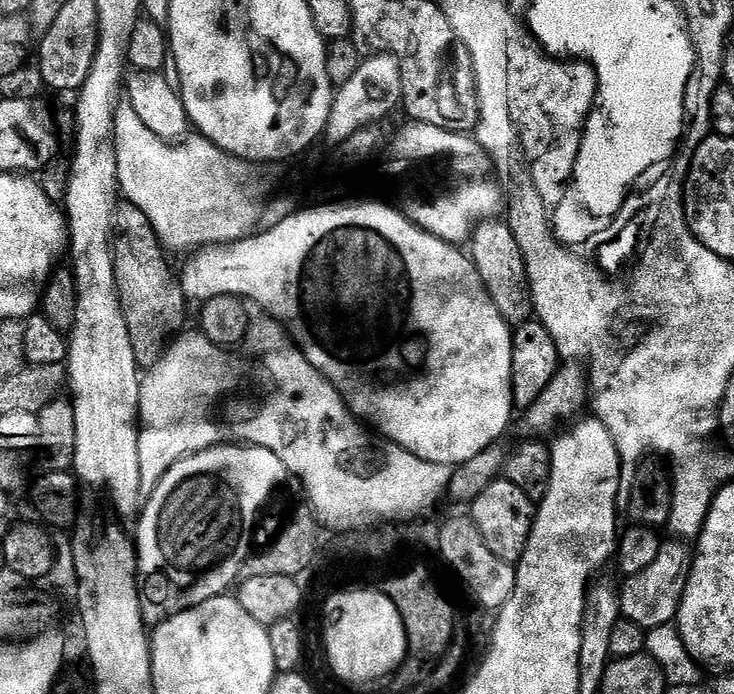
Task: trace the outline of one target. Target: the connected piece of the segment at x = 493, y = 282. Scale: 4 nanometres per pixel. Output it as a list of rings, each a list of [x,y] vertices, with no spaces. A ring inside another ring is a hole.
[[[497,218],[480,225],[472,234],[470,259],[504,321],[513,329],[520,328],[533,319],[530,285],[527,282],[526,265],[515,234],[503,219]]]

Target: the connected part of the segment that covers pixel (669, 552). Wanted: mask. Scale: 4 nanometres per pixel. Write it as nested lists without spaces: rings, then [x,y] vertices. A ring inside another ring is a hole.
[[[661,543],[654,562],[640,573],[629,575],[624,580],[624,589],[621,587],[618,592],[623,619],[645,630],[671,625],[680,615],[680,603],[692,568],[693,553],[687,543],[672,543]]]

